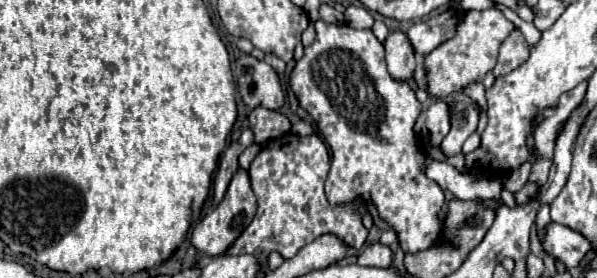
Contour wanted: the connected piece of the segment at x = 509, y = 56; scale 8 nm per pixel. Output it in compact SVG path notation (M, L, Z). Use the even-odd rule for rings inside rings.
M514 30L500 46L500 54L498 54L498 64L494 66L492 74L510 74L512 70L516 70L520 64L524 64L524 60L528 60L530 56L530 44L524 40L524 36L520 34L520 30Z

